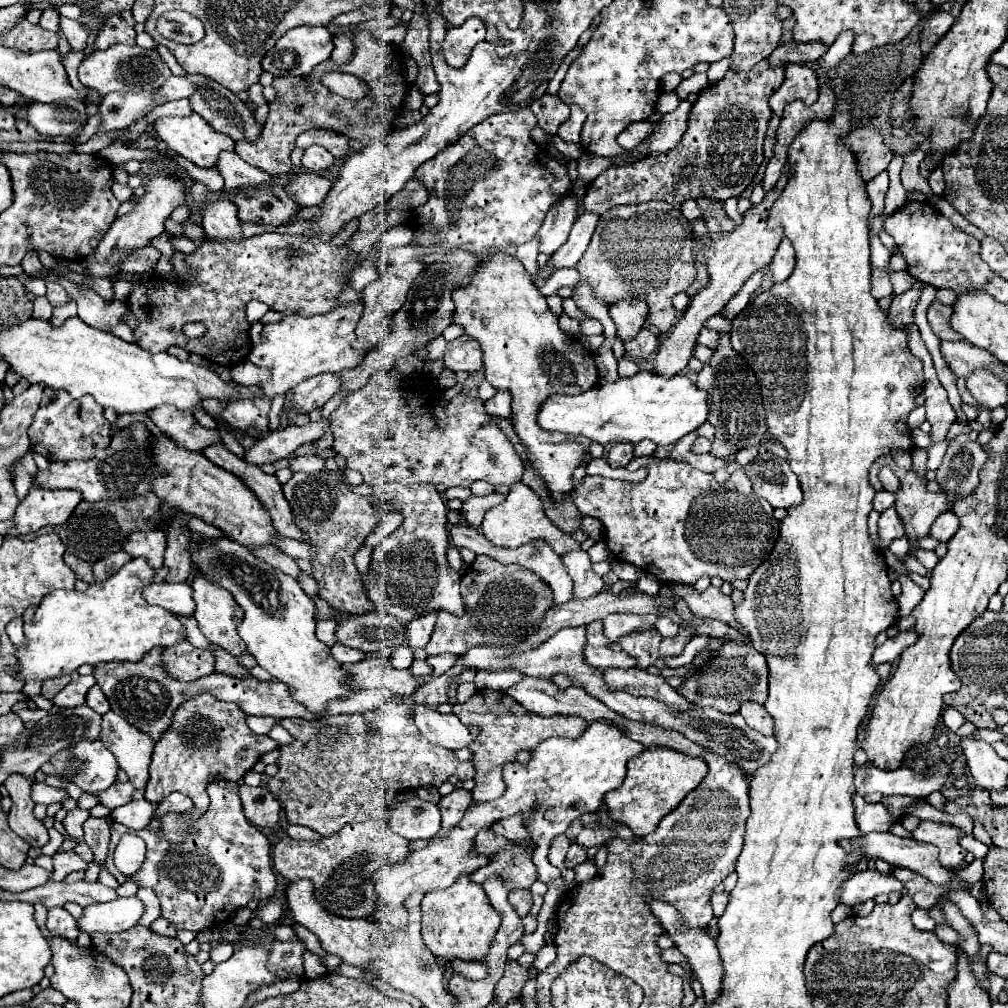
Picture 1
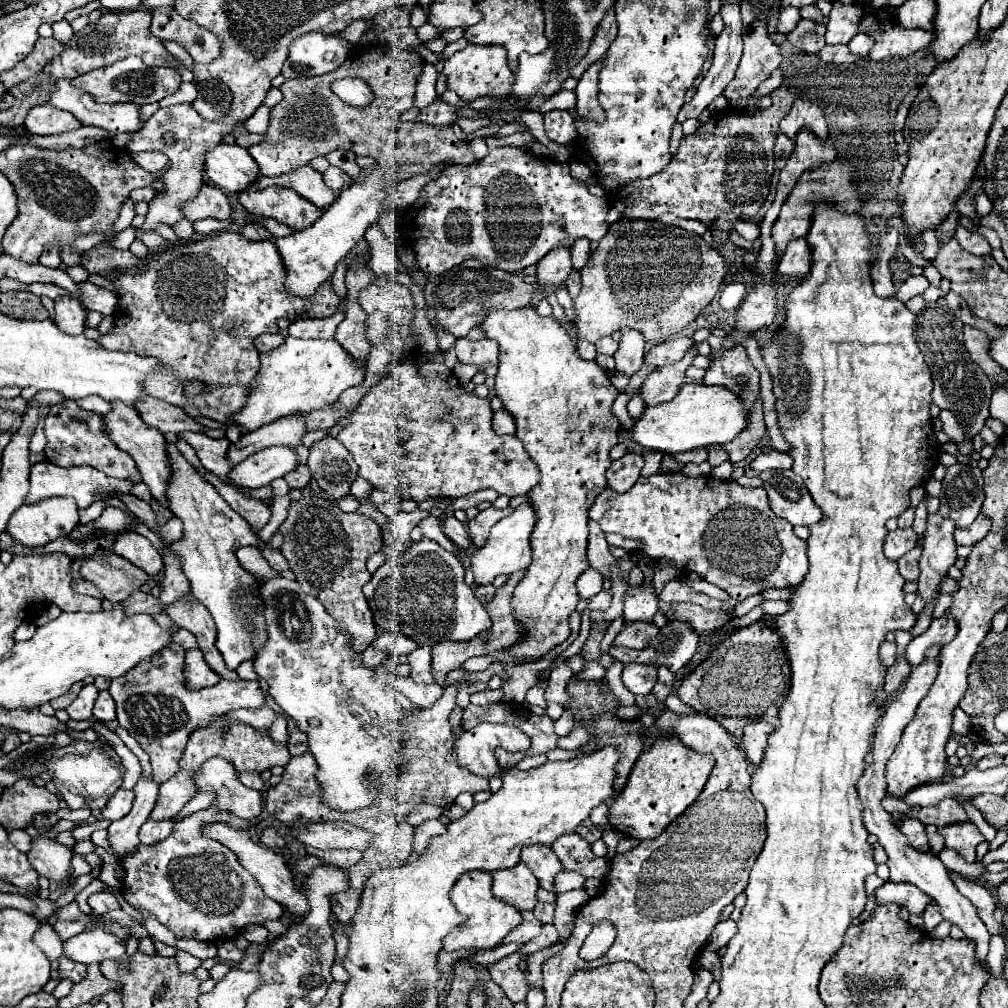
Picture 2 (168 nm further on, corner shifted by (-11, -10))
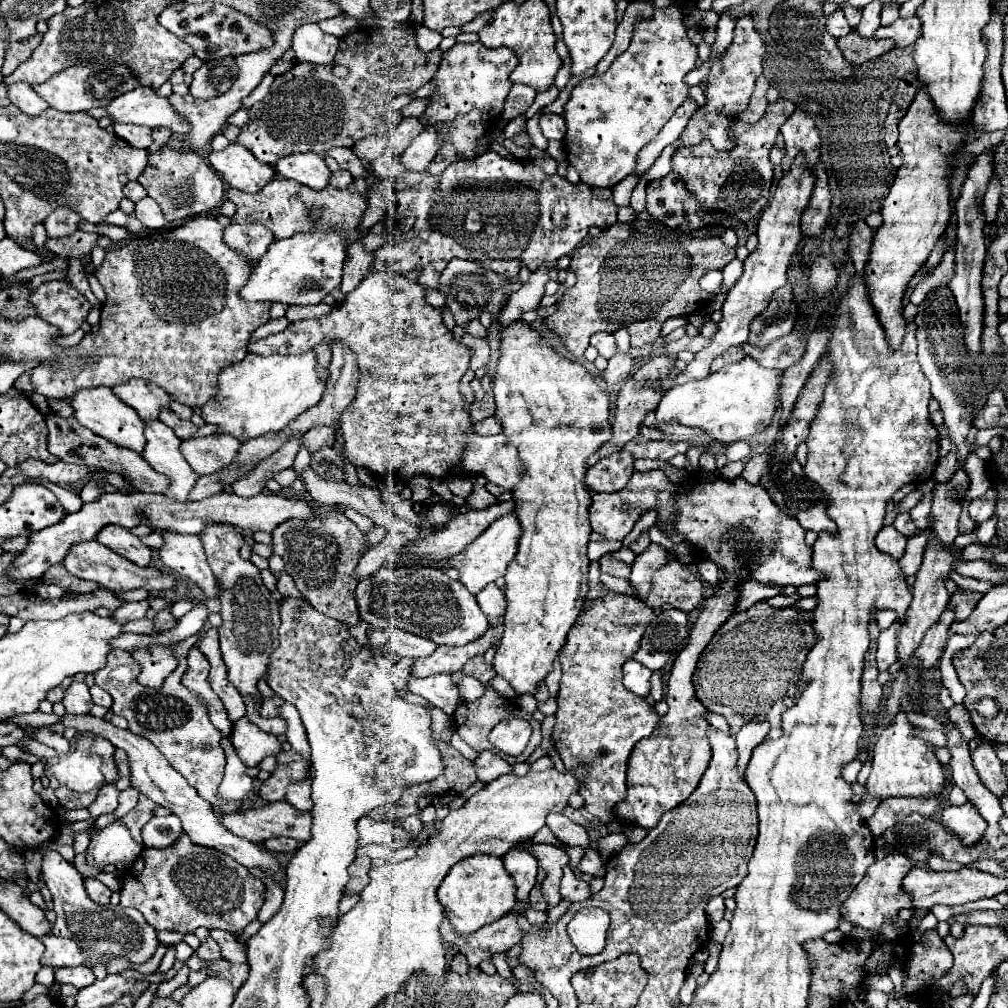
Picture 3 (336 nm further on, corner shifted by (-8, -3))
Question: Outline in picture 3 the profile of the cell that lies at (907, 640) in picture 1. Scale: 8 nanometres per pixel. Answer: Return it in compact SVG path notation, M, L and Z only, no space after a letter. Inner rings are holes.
M960 592L958 596L952 596L950 598L950 606L954 608L954 612L956 612L956 620L964 620L964 618L968 618L970 614L972 614L972 608L974 608L974 604L980 600L980 596L982 594L976 594L976 592Z

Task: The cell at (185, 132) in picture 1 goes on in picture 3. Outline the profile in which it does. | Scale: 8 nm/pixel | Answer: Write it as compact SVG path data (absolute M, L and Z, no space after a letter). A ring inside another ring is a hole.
M230 144L220 152L210 156L212 168L232 186L250 194L260 192L268 182L276 178L274 166L258 162L244 146Z

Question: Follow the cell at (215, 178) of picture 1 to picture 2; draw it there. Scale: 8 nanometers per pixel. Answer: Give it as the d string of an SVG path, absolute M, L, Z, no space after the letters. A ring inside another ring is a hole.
M309 165L295 169L289 175L281 175L281 177L263 177L261 175L261 177L257 177L257 181L253 185L249 185L249 191L259 191L259 189L265 189L269 185L289 187L323 211L325 211L325 207L333 205L333 201L335 201L335 191L329 189L323 183L321 173L311 169Z

